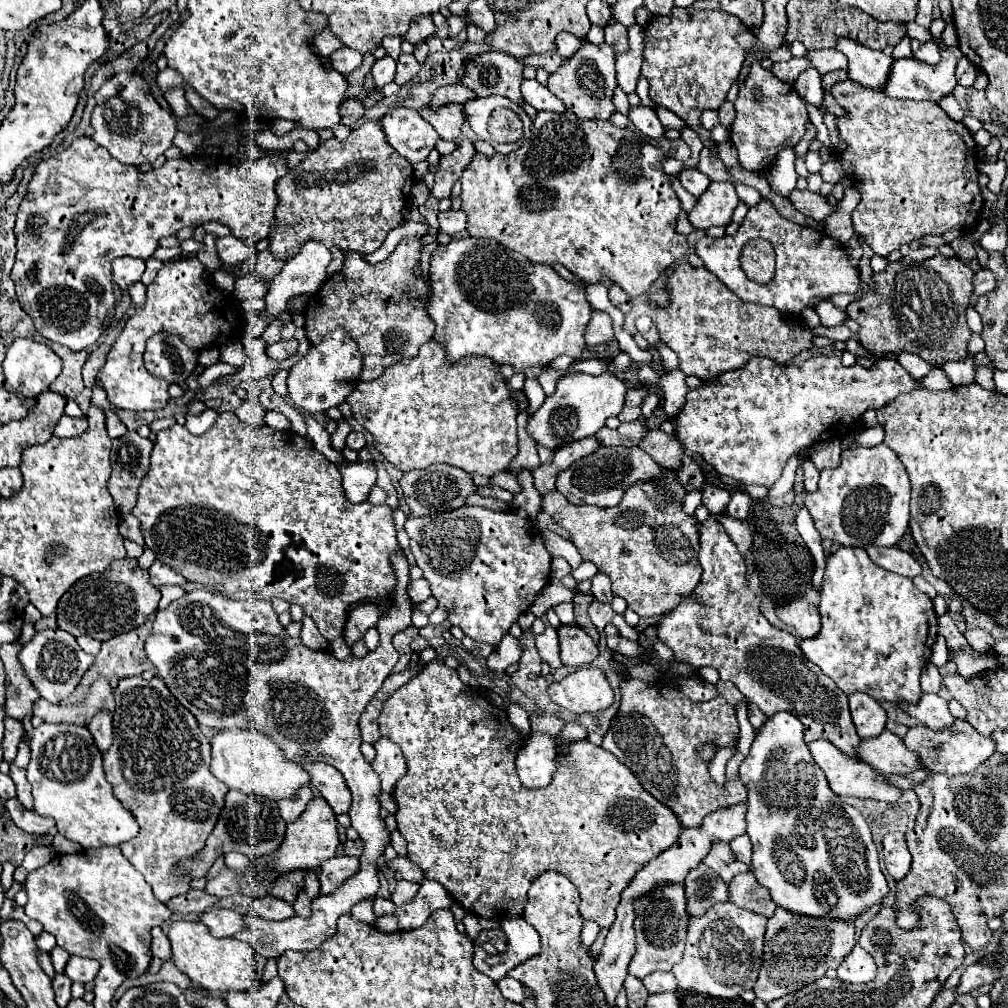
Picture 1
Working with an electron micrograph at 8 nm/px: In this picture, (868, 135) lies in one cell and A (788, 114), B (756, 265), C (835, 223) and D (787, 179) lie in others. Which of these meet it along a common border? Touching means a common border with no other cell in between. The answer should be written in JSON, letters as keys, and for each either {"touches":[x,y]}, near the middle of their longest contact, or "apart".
{"A":"apart","B":"apart","C":{"touches":[855,207]},"D":"apart"}

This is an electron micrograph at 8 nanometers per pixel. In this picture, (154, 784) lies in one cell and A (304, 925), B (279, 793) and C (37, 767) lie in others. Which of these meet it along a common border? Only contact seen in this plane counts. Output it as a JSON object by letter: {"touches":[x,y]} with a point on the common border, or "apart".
{"A":{"touches":[177,699]},"B":{"touches":[212,772]},"C":{"touches":[120,802]}}

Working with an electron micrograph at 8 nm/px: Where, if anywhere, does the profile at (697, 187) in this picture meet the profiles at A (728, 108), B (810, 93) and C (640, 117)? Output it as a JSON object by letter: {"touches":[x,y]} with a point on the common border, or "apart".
{"A":"apart","B":"apart","C":"apart"}

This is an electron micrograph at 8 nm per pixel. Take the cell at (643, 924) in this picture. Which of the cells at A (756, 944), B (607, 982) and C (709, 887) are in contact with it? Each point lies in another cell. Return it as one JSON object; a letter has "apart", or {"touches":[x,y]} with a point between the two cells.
{"A":{"touches":[684,946]},"B":{"touches":[635,943]},"C":{"touches":[685,900]}}

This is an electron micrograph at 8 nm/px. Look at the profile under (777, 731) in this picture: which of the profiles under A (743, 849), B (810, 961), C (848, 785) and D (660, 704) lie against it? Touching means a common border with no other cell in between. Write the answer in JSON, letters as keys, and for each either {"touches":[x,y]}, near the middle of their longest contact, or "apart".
{"A":{"touches":[751,846]},"B":{"touches":[815,916]},"C":{"touches":[823,772]},"D":{"touches":[744,787]}}

